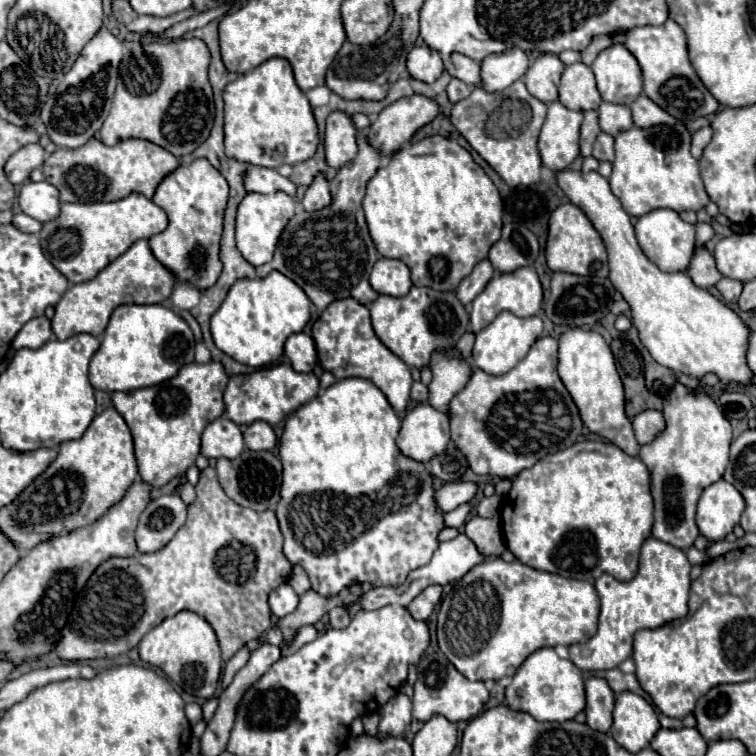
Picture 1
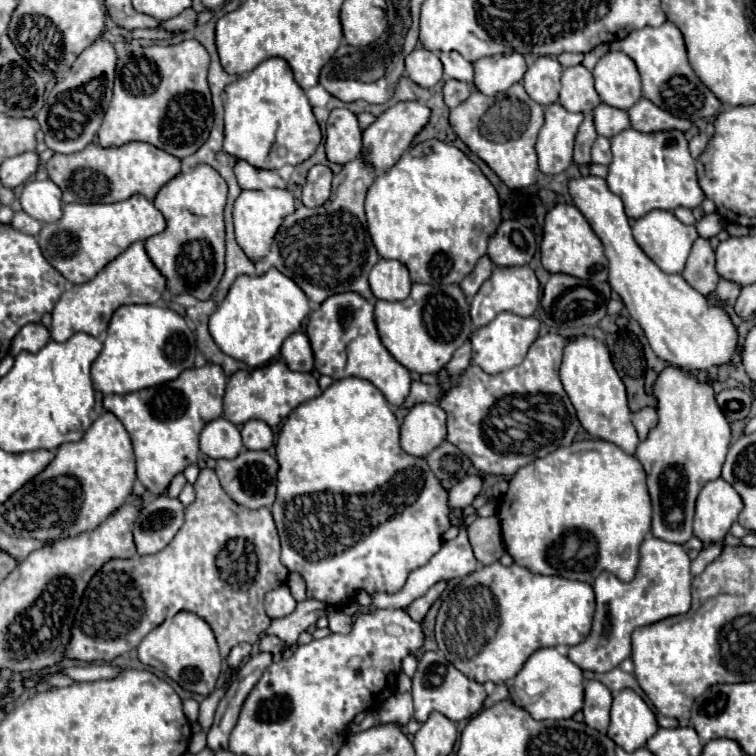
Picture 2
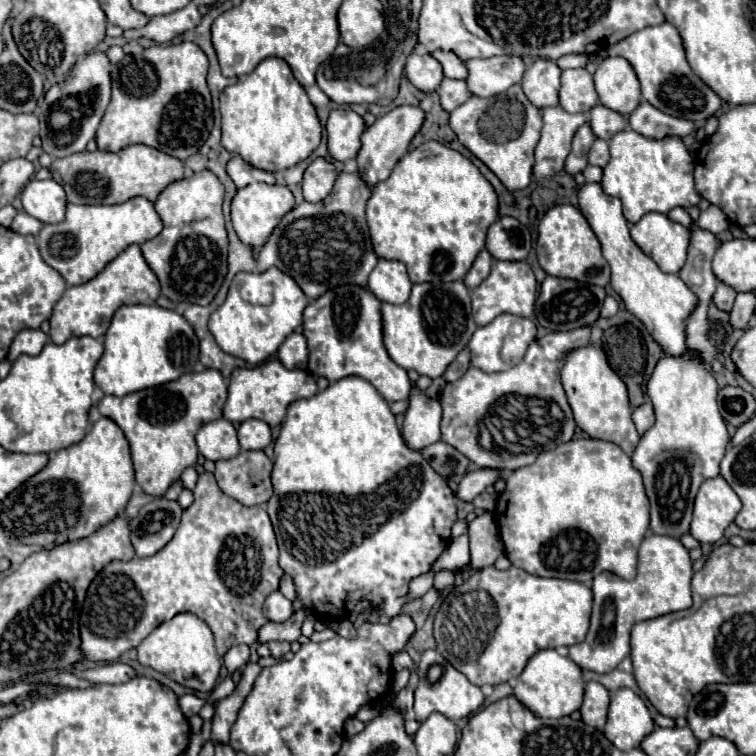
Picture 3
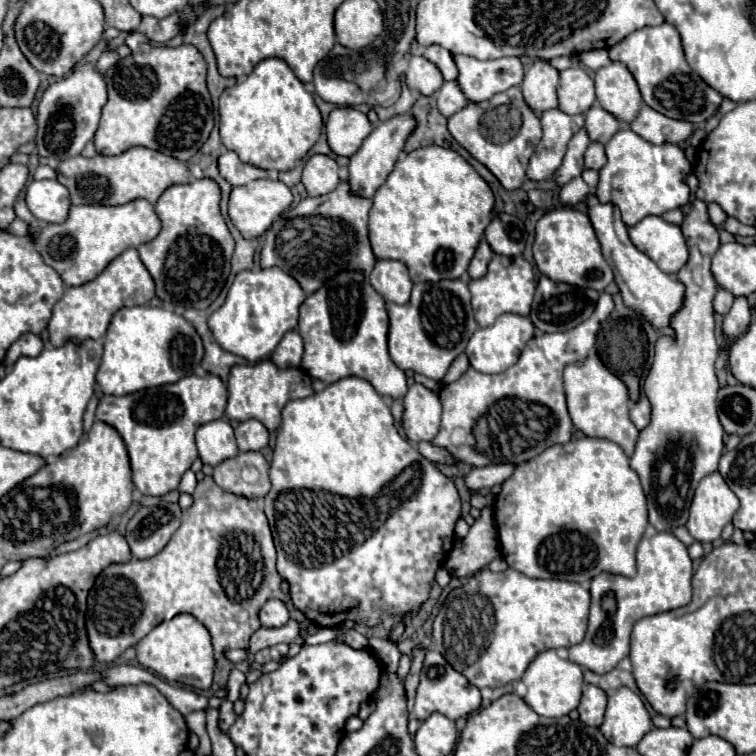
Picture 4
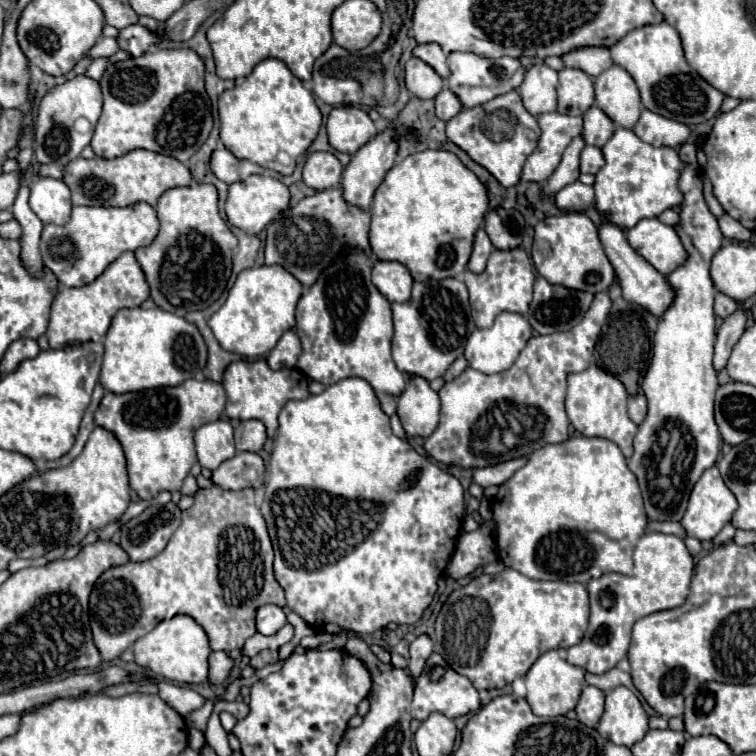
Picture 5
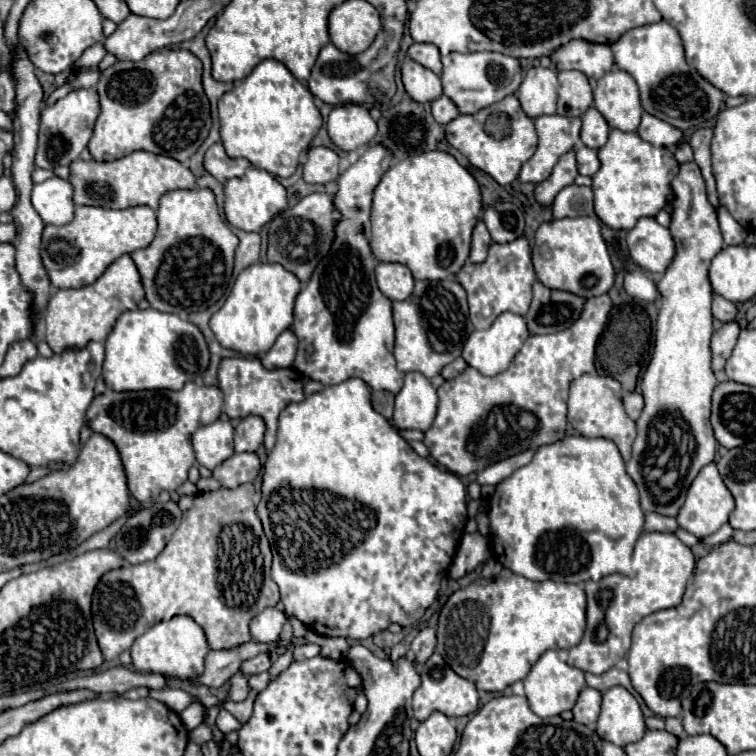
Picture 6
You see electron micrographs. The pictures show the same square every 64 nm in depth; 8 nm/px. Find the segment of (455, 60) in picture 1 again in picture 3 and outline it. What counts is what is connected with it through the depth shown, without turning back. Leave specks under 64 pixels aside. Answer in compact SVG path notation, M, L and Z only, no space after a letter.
M436 50L436 52L432 52L432 56L436 56L436 60L444 66L444 76L458 78L458 80L466 80L468 78L468 68L466 68L464 60L460 60L454 52Z

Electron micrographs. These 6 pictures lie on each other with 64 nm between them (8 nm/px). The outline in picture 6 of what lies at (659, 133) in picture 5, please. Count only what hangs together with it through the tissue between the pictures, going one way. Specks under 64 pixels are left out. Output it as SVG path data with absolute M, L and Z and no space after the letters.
M648 112L642 114L642 122L636 130L636 134L650 142L652 146L666 146L666 148L672 148L672 146L678 146L678 142L684 138L684 132Z

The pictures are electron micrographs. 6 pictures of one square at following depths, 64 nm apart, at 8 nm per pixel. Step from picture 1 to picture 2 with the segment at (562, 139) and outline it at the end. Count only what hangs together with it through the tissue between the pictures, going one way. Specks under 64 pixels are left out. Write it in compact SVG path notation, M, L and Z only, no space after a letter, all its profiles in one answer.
M558 102L546 106L546 120L536 142L540 172L558 174L572 164L574 138L582 118L582 114L568 112Z

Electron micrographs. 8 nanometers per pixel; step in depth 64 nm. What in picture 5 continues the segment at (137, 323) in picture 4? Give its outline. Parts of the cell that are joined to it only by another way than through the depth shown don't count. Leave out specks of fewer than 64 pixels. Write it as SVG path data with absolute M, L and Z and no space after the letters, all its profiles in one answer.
M124 308L112 318L104 338L100 384L114 394L182 384L206 364L206 344L198 328L162 308Z

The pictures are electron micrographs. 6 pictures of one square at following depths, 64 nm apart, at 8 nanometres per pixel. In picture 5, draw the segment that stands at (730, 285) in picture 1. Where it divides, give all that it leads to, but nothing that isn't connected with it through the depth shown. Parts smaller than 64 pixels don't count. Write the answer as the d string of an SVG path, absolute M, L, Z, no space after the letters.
M716 292L716 300L714 300L714 312L724 318L724 316L730 316L732 312L736 310L736 300L732 300L730 296L722 294L722 292Z

